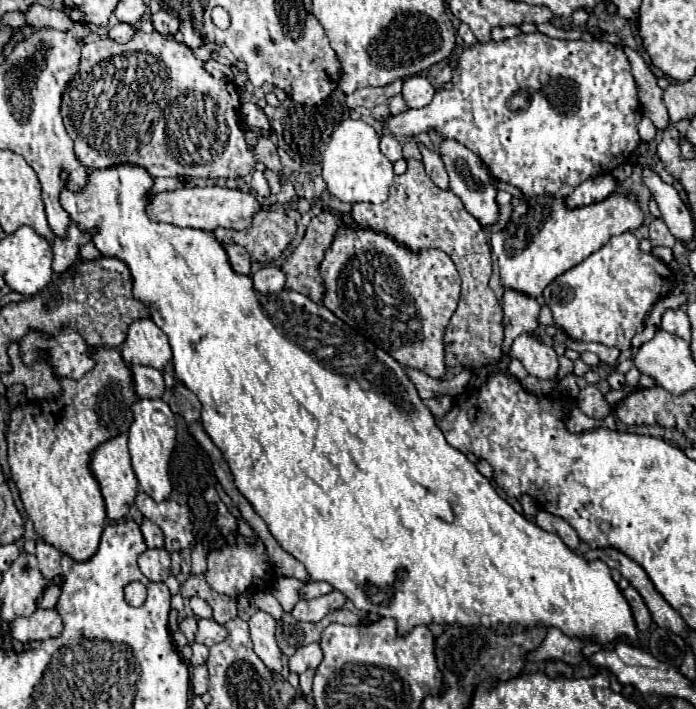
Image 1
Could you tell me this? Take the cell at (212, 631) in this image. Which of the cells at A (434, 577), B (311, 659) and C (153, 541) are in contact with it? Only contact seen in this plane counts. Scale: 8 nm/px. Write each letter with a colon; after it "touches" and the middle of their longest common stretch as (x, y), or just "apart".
A: apart
B: apart
C: apart

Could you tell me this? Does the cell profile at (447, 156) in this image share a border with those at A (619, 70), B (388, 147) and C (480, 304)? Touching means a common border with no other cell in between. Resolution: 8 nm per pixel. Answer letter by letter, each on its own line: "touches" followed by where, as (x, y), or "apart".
A: touches (470, 151)
B: apart
C: touches (464, 207)

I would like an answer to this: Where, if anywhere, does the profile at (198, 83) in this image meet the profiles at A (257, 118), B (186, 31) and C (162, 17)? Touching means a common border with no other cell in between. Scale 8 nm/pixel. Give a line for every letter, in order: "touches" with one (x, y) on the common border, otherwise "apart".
A: touches (240, 112)
B: touches (182, 42)
C: touches (162, 34)

